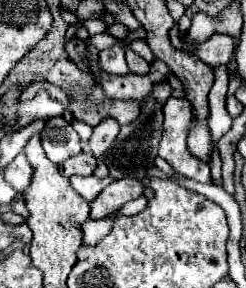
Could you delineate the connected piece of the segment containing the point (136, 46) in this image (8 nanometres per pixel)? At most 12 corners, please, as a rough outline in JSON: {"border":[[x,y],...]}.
{"border":[[134,39],[128,43],[134,53],[144,57],[148,63],[154,61],[146,41]]}

